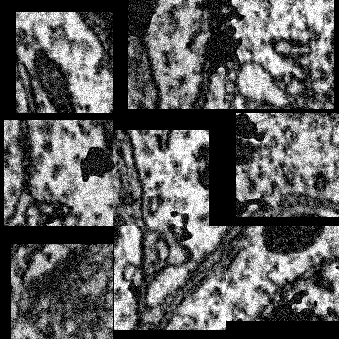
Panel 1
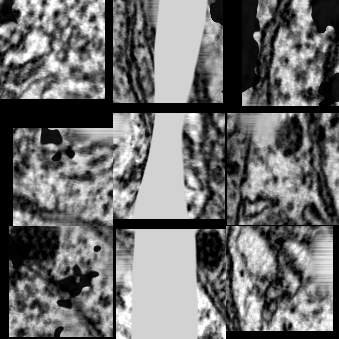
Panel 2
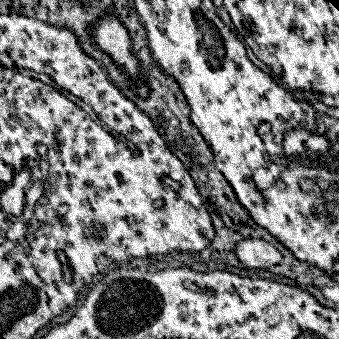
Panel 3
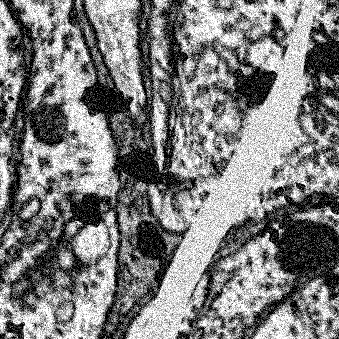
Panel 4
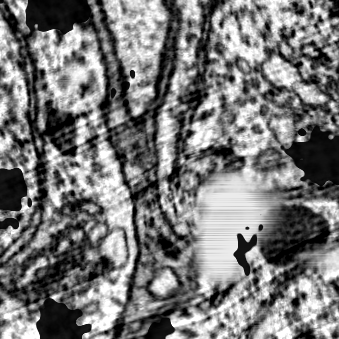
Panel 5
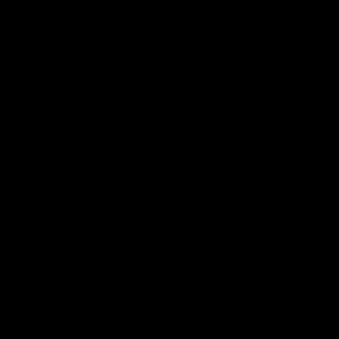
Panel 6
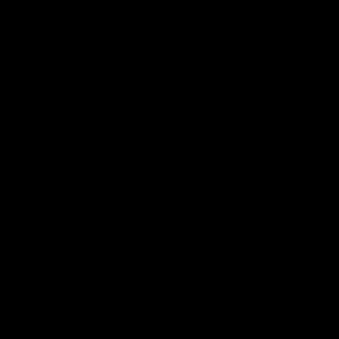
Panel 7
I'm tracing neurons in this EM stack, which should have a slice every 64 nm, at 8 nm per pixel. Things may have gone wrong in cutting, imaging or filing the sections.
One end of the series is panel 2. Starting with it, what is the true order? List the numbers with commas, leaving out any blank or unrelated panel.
2, 4, 5, 3, 1

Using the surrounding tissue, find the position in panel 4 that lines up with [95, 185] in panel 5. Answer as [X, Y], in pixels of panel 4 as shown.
[76, 172]

